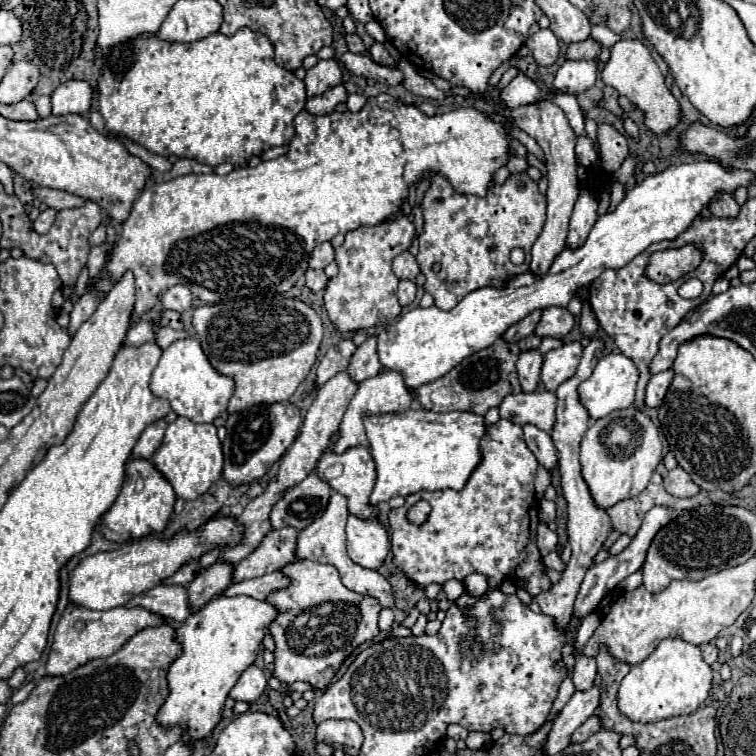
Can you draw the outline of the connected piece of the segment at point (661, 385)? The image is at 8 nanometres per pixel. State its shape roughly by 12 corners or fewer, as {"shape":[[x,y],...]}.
{"shape":[[673,369],[657,373],[647,385],[647,407],[659,407],[673,377]]}

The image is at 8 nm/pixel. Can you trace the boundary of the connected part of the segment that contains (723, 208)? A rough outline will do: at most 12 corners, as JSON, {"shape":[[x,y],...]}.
{"shape":[[733,195],[709,205],[713,217],[735,219],[741,207]]}

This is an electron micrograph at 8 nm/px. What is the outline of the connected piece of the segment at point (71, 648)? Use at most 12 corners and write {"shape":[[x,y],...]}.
{"shape":[[69,603],[47,675],[109,657],[145,627],[167,623],[143,607],[91,611]]}

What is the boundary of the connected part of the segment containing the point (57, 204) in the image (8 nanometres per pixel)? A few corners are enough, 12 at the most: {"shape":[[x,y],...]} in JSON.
{"shape":[[33,187],[33,195],[53,207],[75,209],[85,199],[67,191]]}

